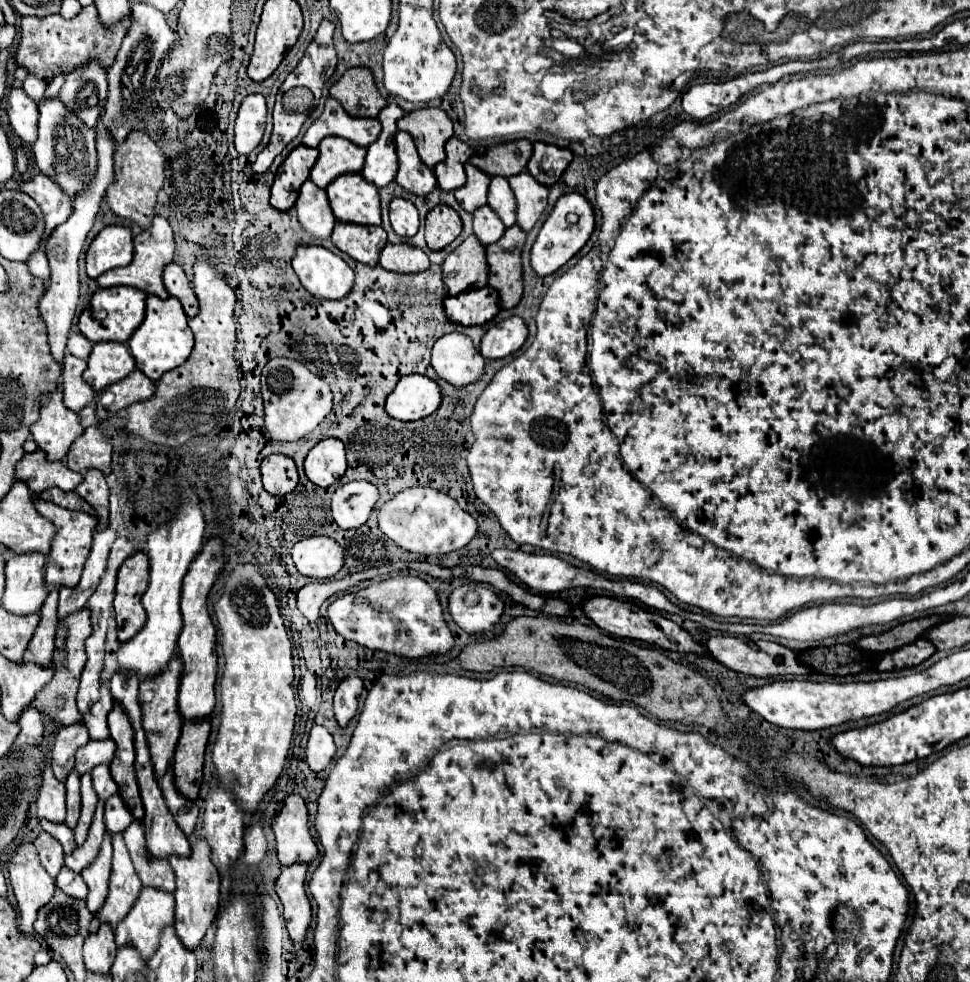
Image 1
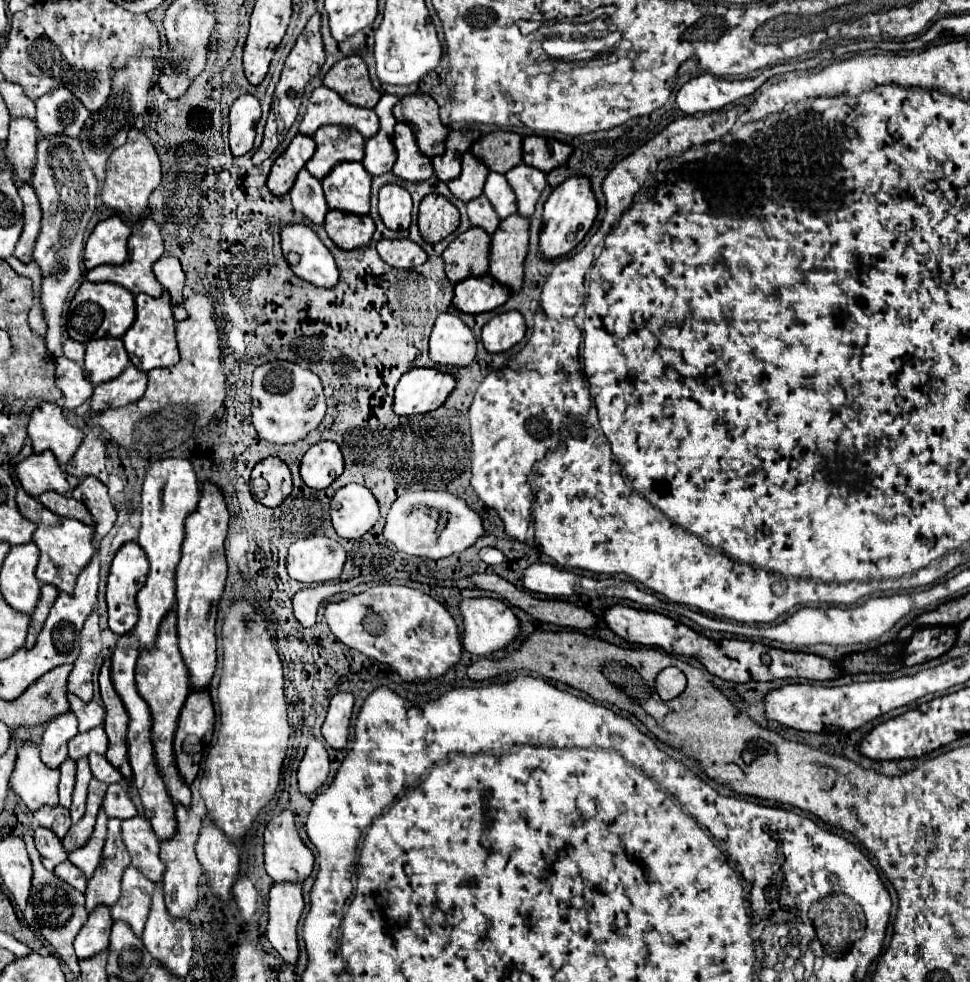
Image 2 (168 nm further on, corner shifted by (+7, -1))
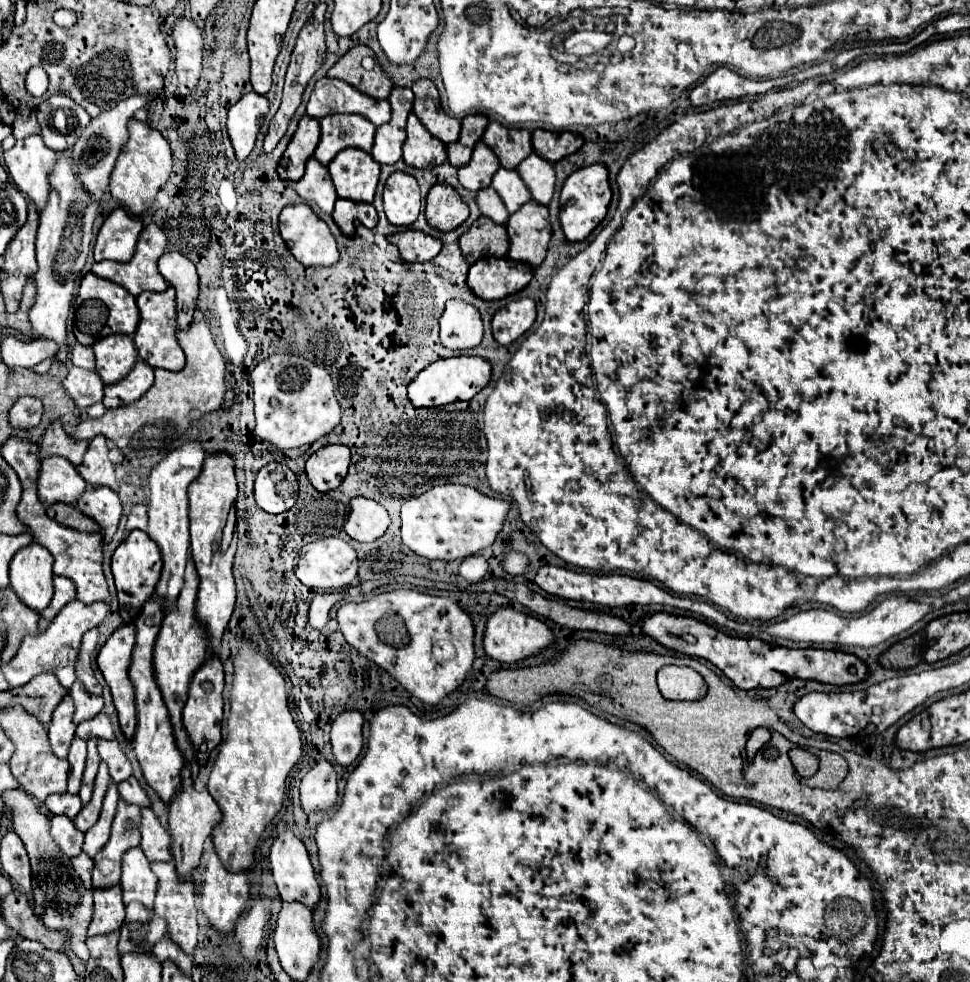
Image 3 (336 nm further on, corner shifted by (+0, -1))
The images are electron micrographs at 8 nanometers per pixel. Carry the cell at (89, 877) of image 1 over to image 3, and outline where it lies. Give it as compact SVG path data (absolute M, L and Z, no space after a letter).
M111 781L109 787L107 787L105 801L103 801L101 817L99 817L99 821L95 823L95 827L91 827L91 829L85 833L83 851L85 851L89 857L93 857L95 853L99 853L99 851L105 847L105 843L109 841L109 833L111 833L111 823L113 823L113 817L115 817L117 799L119 799L117 783Z

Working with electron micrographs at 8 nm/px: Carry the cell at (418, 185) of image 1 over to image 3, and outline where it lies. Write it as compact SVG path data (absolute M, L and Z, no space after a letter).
M411 113L407 121L407 139L403 145L403 159L409 167L427 169L435 167L437 159L443 163L447 159L447 147L437 139L431 137L423 123Z

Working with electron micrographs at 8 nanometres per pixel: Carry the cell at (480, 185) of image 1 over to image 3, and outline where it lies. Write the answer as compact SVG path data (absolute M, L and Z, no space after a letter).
M479 141L473 149L471 161L459 169L459 181L469 191L485 189L491 185L491 179L499 167L497 155L483 141Z

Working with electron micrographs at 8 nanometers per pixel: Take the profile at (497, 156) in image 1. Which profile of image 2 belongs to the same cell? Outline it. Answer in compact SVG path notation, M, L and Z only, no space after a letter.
M494 131L478 139L470 147L470 153L490 171L506 173L522 163L522 137L510 131Z

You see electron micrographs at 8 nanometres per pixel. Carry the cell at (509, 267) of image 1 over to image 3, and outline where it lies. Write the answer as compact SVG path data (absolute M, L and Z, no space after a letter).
M535 201L525 203L509 217L507 231L511 241L507 253L509 259L525 261L531 267L543 263L553 233L547 205L539 205Z

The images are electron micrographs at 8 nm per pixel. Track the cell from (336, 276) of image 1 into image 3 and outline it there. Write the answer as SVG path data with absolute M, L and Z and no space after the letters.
M297 203L297 205L287 205L281 215L279 215L279 233L283 241L287 243L289 251L293 257L303 263L305 267L317 267L317 265L335 265L339 261L339 251L335 237L331 235L327 223L319 219L319 215L307 205L307 203Z

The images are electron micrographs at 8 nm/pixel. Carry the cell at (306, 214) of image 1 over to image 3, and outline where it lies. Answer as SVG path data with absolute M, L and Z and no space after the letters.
M315 157L307 161L305 175L295 183L295 191L305 201L315 201L325 213L333 213L335 207L335 185L331 183L329 169L319 165Z

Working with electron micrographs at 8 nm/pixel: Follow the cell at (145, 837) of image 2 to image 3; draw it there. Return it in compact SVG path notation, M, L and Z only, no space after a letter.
M151 807L141 809L141 849L149 861L169 861L171 859L171 837L167 829L159 823Z

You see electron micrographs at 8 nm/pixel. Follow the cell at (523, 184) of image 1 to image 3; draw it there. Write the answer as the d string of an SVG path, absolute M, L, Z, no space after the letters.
M537 153L529 155L523 163L519 163L517 167L519 175L523 177L523 181L527 183L533 199L537 203L547 205L553 197L555 191L555 169L553 163L539 157Z

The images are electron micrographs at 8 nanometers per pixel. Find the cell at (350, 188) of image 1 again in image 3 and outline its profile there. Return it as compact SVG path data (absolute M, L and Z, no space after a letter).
M355 147L335 155L329 173L341 199L371 203L379 181L381 165L371 159L367 151L355 151Z

